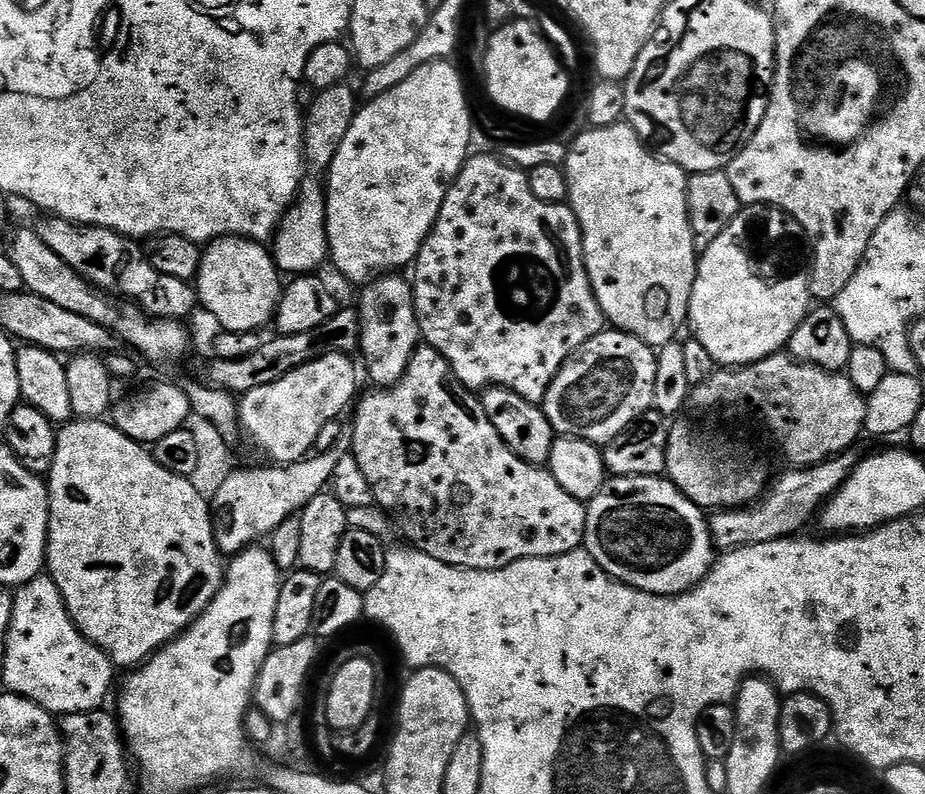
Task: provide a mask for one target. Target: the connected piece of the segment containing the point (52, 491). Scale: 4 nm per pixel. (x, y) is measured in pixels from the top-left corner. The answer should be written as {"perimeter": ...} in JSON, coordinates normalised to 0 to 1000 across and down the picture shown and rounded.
{"perimeter":[[[82,526],[68,535],[68,538],[62,543],[58,582],[56,583],[55,592],[50,597],[50,608],[52,611],[52,698],[50,702],[50,720],[51,724],[55,725],[56,732],[63,738],[63,743],[69,754],[69,762],[74,766],[74,772],[78,775],[78,782],[82,786],[82,792],[84,792],[99,811],[106,812],[106,815],[108,815],[109,819],[121,830],[121,835],[126,843],[138,841],[137,844],[143,844],[157,835],[161,826],[172,821],[177,812],[186,810],[190,802],[198,800],[198,797],[203,793],[204,788],[206,788],[210,782],[221,772],[223,763],[227,763],[227,758],[234,752],[234,749],[236,749],[238,741],[242,737],[244,729],[244,715],[241,709],[238,712],[240,696],[238,691],[234,689],[234,671],[229,668],[229,646],[227,644],[226,631],[223,628],[223,625],[221,630],[219,622],[211,615],[213,611],[209,608],[206,603],[197,599],[189,599],[188,597],[184,597],[184,592],[171,587],[169,584],[169,578],[164,574],[163,568],[161,568],[157,560],[145,557],[141,552],[136,552],[136,547],[129,544],[124,534],[118,531],[116,528],[112,529],[85,529],[85,526]]]}

